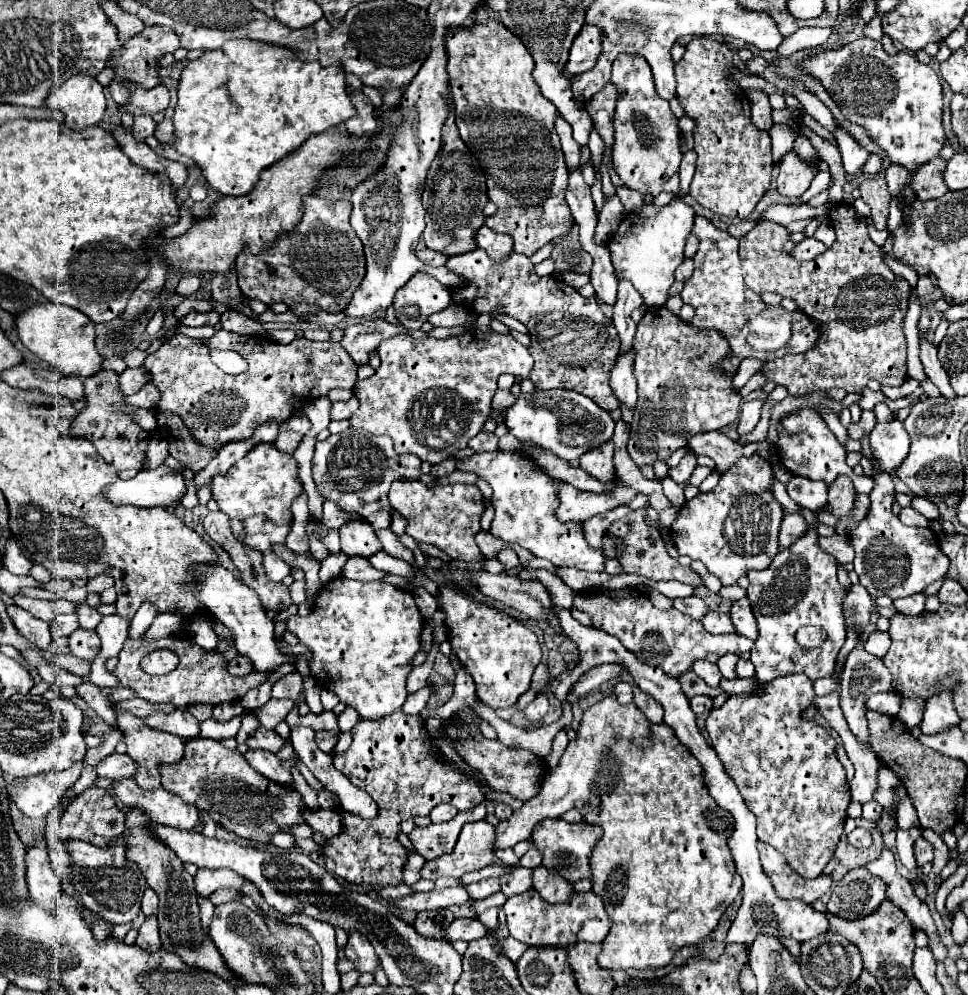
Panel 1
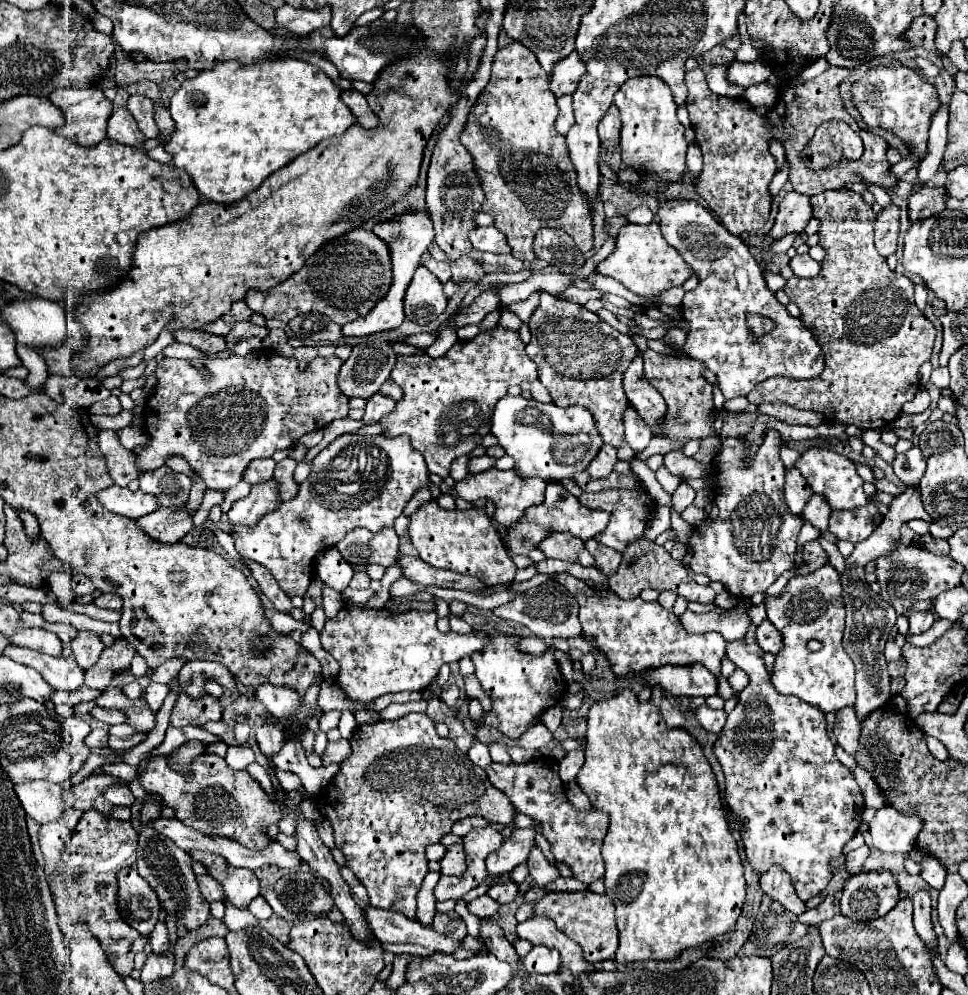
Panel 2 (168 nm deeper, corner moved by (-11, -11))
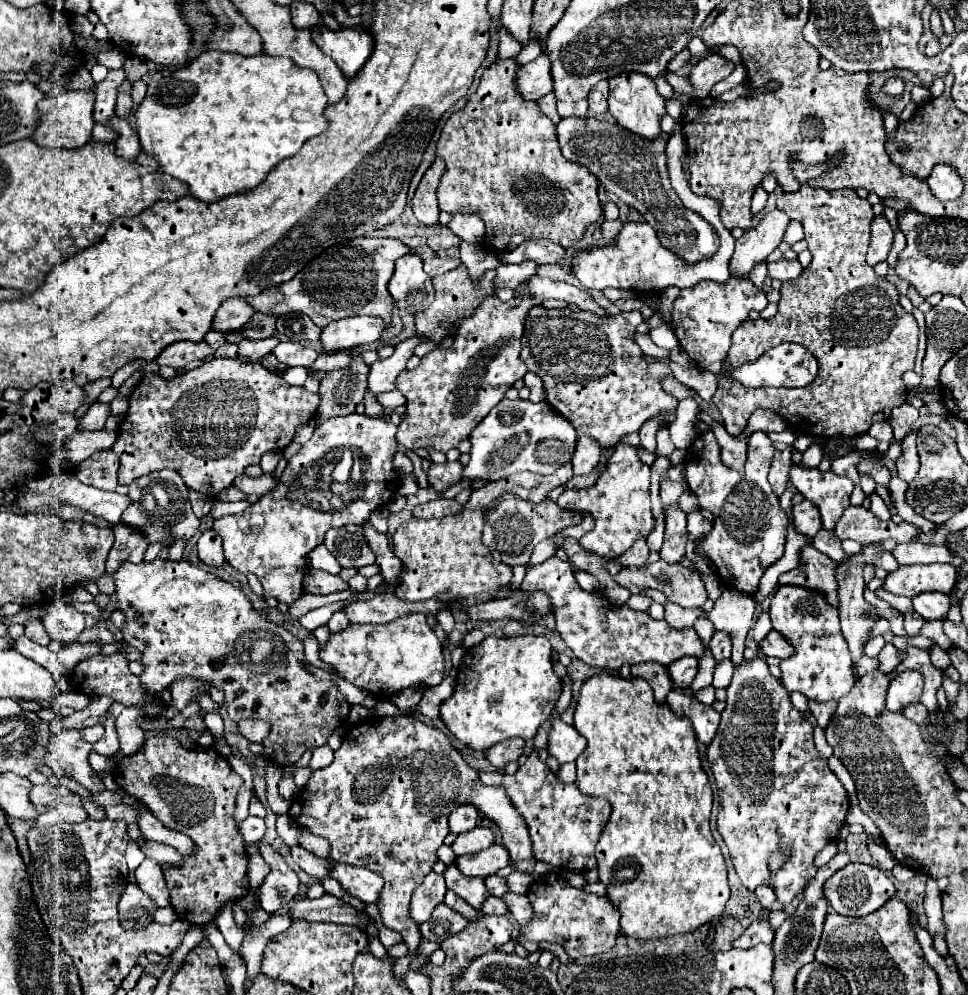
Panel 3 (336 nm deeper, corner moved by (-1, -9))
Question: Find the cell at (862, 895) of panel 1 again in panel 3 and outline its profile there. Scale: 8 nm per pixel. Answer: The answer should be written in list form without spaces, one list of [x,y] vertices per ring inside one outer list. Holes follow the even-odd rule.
[[[847,864],[845,868],[837,870],[825,882],[827,902],[833,906],[833,910],[837,914],[843,914],[843,916],[867,916],[867,914],[879,910],[893,894],[895,894],[895,886],[887,878],[887,874],[879,868],[865,866],[865,864]]]

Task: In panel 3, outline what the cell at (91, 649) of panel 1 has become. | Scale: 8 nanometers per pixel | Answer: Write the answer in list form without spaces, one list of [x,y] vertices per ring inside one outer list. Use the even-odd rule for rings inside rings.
[[[57,600],[49,606],[49,614],[41,618],[51,638],[73,642],[85,628],[85,618],[71,604]]]

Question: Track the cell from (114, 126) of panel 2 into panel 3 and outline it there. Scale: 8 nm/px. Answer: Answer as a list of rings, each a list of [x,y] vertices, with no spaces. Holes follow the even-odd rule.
[[[109,70],[107,78],[103,82],[93,84],[93,94],[95,94],[95,110],[93,118],[97,122],[109,120],[115,114],[115,98],[117,98],[117,86],[123,82],[125,72],[119,70]]]

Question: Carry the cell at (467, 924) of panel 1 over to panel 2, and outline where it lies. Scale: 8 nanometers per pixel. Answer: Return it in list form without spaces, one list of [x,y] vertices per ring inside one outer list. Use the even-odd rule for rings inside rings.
[[[365,908],[365,918],[369,918],[369,926],[373,926],[373,934],[383,944],[409,942],[409,944],[425,946],[433,952],[453,954],[461,948],[461,942],[463,942],[463,940],[453,940],[449,936],[437,934],[431,926],[423,926],[415,918],[411,920],[393,910]]]

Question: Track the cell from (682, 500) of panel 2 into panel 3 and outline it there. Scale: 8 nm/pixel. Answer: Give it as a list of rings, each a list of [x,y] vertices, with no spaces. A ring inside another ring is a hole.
[[[679,506],[667,508],[667,520],[665,520],[665,542],[659,552],[661,560],[669,564],[679,564],[681,558],[685,556],[685,546],[687,546],[687,518],[685,512]]]

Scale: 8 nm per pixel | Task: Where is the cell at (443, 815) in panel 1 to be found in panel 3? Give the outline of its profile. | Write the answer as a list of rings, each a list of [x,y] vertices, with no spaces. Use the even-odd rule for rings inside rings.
[[[463,804],[449,814],[449,828],[453,834],[473,830],[477,826],[477,808],[473,804]]]

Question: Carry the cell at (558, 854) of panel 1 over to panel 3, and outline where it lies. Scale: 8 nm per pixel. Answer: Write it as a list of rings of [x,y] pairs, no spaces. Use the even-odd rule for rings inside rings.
[[[527,758],[527,762],[513,776],[501,772],[481,772],[479,778],[485,786],[495,784],[507,790],[513,806],[525,818],[533,844],[533,856],[537,860],[569,870],[591,870],[597,866],[593,850],[611,816],[611,804],[605,798],[587,796],[577,788],[575,782],[565,784],[557,780],[547,764],[539,758]]]

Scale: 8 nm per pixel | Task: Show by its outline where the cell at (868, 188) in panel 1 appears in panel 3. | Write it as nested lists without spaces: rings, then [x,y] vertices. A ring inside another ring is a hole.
[[[875,216],[871,224],[871,246],[867,252],[867,264],[875,266],[879,262],[885,262],[889,256],[893,244],[893,230],[885,216]]]

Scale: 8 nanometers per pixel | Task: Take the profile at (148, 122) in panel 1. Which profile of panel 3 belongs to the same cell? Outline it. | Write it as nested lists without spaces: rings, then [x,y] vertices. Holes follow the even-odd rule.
[[[123,80],[121,86],[117,88],[117,104],[115,104],[115,114],[119,118],[129,118],[133,108],[133,100],[131,100],[131,82]]]

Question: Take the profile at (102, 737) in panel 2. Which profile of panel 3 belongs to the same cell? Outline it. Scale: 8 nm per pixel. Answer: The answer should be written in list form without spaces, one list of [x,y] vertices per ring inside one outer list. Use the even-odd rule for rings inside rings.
[[[69,730],[51,736],[45,752],[45,762],[53,772],[63,770],[71,780],[85,786],[89,792],[99,792],[99,774],[87,764],[91,744],[79,744],[79,730]]]

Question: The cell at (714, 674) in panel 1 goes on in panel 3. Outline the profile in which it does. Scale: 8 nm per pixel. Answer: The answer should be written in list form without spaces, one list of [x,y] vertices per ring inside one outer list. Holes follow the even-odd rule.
[[[685,656],[685,658],[679,658],[679,660],[671,662],[669,672],[671,672],[671,680],[673,680],[675,688],[689,690],[691,682],[697,674],[697,658],[695,656]]]

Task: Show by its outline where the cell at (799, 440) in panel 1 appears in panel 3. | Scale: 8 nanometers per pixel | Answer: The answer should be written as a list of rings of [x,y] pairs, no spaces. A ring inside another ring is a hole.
[[[793,466],[789,472],[797,490],[805,500],[813,502],[821,512],[821,524],[825,530],[833,530],[843,510],[849,506],[853,482],[845,476],[837,476],[831,470],[819,472],[817,468]]]

